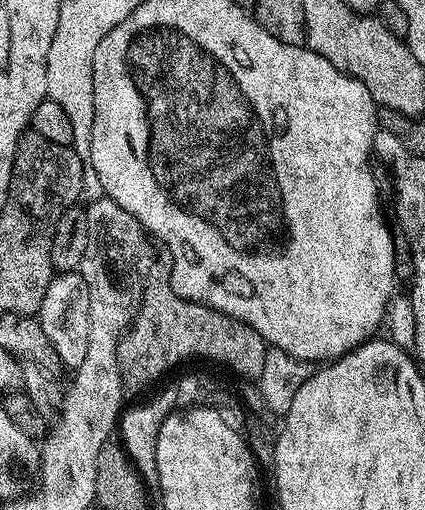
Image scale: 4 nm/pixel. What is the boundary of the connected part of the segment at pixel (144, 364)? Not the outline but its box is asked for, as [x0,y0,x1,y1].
[118,247,268,389]

